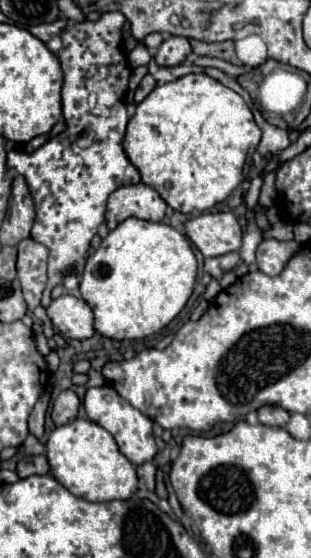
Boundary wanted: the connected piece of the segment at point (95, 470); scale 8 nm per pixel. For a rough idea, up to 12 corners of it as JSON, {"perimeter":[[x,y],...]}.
{"perimeter":[[77,418],[51,432],[51,476],[89,502],[129,500],[135,466]]}

